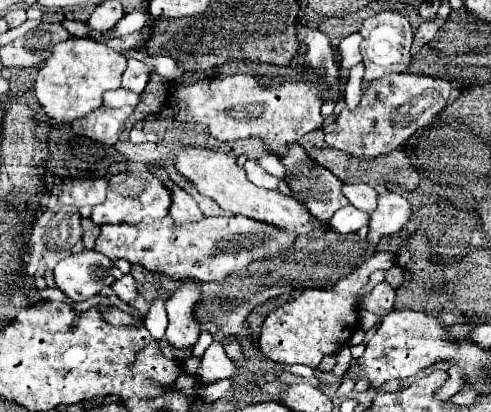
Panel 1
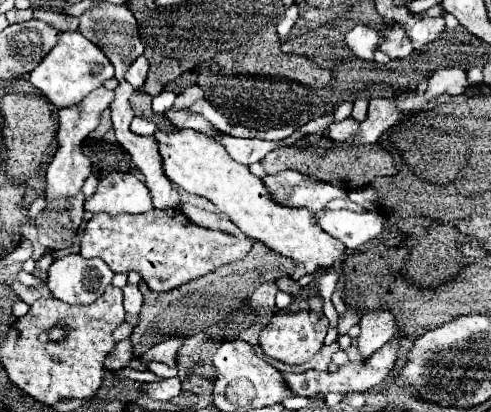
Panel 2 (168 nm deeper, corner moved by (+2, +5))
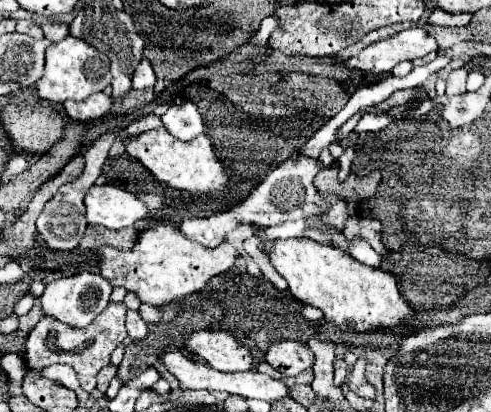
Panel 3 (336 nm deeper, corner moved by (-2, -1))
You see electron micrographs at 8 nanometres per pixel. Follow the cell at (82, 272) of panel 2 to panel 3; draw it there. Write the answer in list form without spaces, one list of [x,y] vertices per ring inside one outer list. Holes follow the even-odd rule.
[[[82,271],[48,283],[42,293],[42,309],[48,317],[54,317],[62,323],[68,323],[72,327],[86,327],[94,321],[98,313],[106,309],[106,305],[110,303],[110,293],[112,293],[112,285],[106,277],[102,277],[100,273]]]

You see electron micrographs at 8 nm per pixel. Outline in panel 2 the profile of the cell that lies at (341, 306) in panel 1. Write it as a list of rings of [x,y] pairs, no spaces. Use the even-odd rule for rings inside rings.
[[[298,311],[298,313],[288,313],[288,315],[280,313],[280,315],[274,315],[270,323],[262,329],[260,347],[268,357],[278,359],[286,365],[302,365],[304,361],[308,361],[314,353],[322,349],[326,331],[328,331],[328,319],[318,317],[312,311]]]

